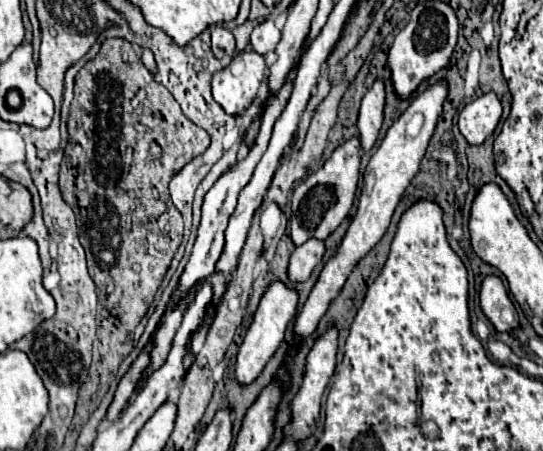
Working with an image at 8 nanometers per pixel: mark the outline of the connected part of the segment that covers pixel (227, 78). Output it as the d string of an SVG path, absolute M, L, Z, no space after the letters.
M244 49L234 55L232 63L212 75L212 95L216 103L230 115L238 115L246 103L258 95L258 87L264 79L264 57L252 49Z

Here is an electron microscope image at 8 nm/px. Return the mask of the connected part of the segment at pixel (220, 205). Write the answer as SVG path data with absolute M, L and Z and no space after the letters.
M292 69L292 73L288 75L288 81L286 81L284 87L278 91L278 95L272 97L272 99L268 99L268 107L266 107L266 113L264 113L264 117L262 117L262 127L260 127L260 133L258 133L258 137L256 137L256 145L250 147L250 149L244 153L244 159L240 159L234 167L230 167L230 171L226 171L226 173L214 183L214 187L206 193L204 205L202 205L202 223L200 223L200 229L198 229L198 237L196 237L192 255L190 255L190 259L188 259L188 263L186 263L186 269L184 269L184 273L182 273L182 277L180 277L180 285L178 285L178 289L174 291L174 297L172 297L170 305L176 305L178 299L180 299L184 293L188 293L188 291L196 285L198 279L206 279L206 277L214 271L214 265L216 265L216 261L218 261L218 257L220 257L220 253L222 253L222 247L224 247L224 229L226 229L228 217L232 215L232 211L234 211L234 207L236 207L236 199L238 199L240 189L250 181L250 175L254 173L254 167L256 167L258 159L260 159L260 157L264 155L264 151L266 151L266 143L268 143L268 139L270 139L270 131L272 131L272 127L274 127L278 115L282 113L282 107L286 105L286 99L290 97L290 87L292 87L292 79L294 79L294 71L296 71L296 69Z

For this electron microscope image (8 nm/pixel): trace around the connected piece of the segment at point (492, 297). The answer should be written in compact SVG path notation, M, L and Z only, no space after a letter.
M486 275L480 285L480 307L492 321L496 331L512 331L518 327L516 309L498 275Z

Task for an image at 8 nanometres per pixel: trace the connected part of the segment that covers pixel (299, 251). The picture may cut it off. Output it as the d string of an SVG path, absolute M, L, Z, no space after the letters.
M308 239L300 247L294 249L290 257L290 267L288 267L288 277L292 281L306 281L312 273L312 269L322 261L324 255L324 241L320 239Z

